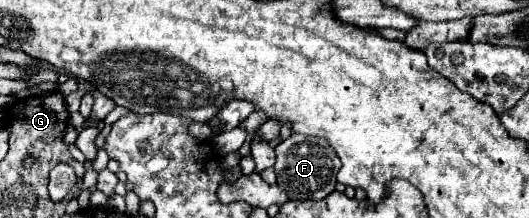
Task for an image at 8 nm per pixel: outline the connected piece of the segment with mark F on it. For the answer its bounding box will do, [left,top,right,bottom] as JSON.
[274,134,340,200]

